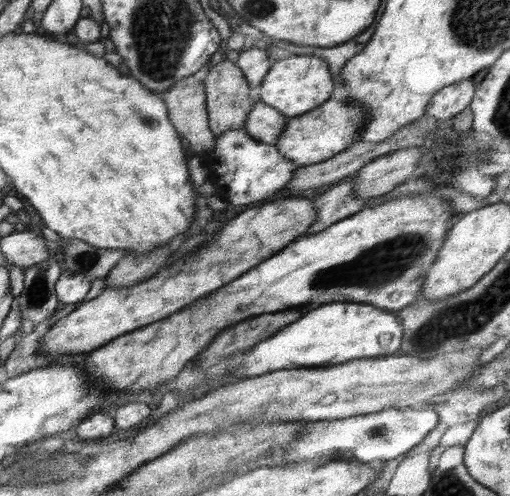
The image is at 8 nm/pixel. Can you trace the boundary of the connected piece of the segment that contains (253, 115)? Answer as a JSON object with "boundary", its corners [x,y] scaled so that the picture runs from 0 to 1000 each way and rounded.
{"boundary":[[[508,202],[488,228],[480,262],[498,280],[535,292],[549,278],[563,244],[557,228]]]}

